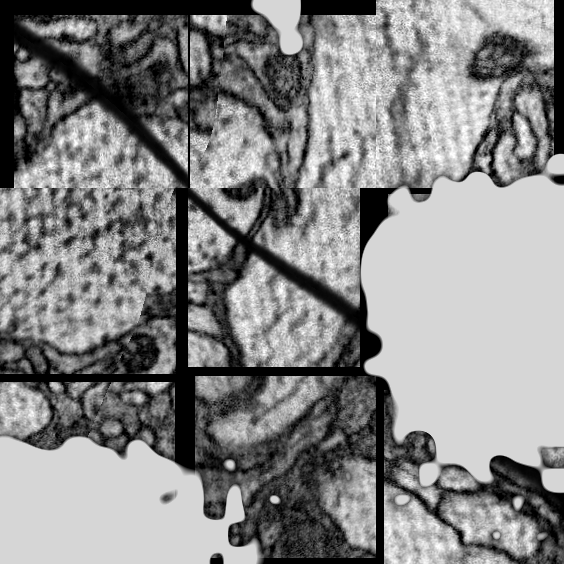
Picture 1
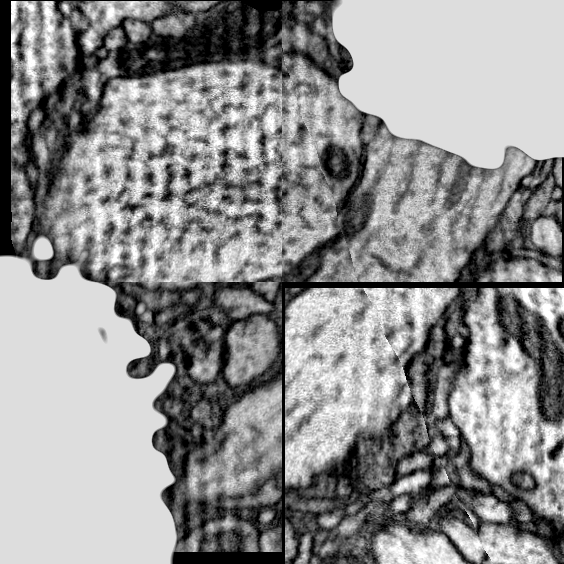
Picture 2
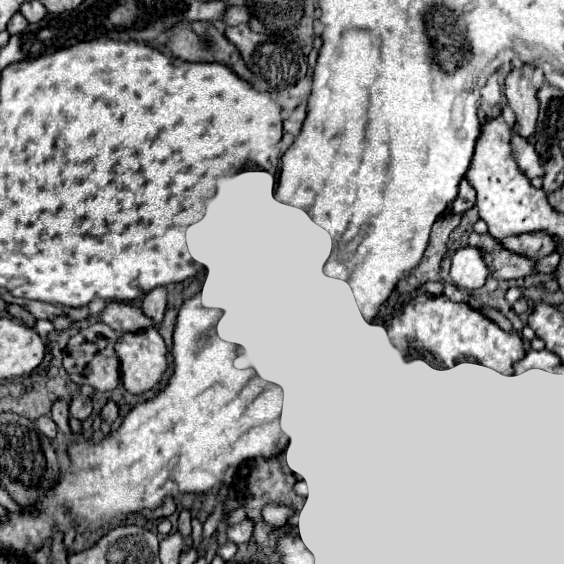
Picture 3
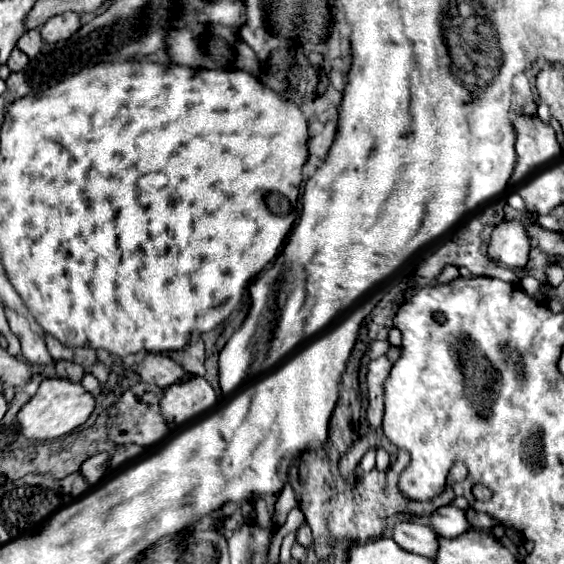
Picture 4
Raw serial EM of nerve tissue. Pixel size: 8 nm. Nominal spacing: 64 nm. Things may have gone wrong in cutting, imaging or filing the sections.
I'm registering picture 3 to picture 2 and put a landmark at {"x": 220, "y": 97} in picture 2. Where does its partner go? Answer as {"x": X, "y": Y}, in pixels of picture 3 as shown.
{"x": 109, "y": 82}

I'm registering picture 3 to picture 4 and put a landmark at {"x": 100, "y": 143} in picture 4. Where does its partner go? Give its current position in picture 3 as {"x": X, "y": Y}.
{"x": 88, "y": 119}

